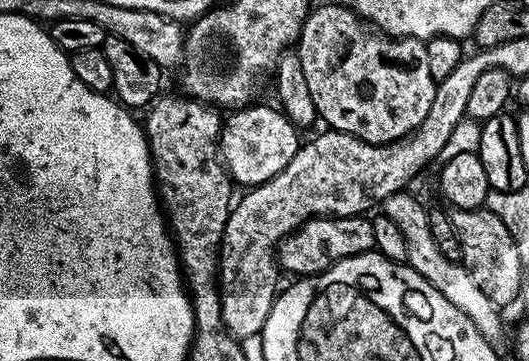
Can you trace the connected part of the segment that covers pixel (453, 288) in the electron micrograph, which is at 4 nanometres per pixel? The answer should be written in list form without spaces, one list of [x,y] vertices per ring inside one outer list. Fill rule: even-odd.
[[[401,190],[395,195],[390,195],[381,204],[382,214],[388,215],[405,237],[407,263],[417,274],[425,277],[425,281],[429,281],[429,285],[433,285],[433,289],[437,289],[449,301],[453,301],[453,305],[457,305],[457,309],[461,309],[461,313],[465,313],[469,317],[469,321],[473,321],[473,325],[477,325],[477,329],[486,339],[498,340],[498,335],[503,331],[503,323],[499,320],[500,308],[495,307],[493,301],[489,301],[489,297],[485,297],[485,293],[481,293],[481,289],[477,289],[473,277],[469,277],[462,262],[449,261],[449,257],[445,257],[445,253],[441,253],[441,249],[437,249],[437,241],[433,241],[433,233],[429,229],[428,208],[422,207],[414,198],[419,200],[414,194]]]

